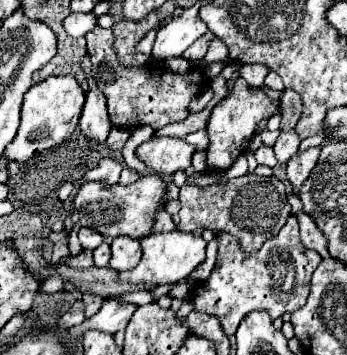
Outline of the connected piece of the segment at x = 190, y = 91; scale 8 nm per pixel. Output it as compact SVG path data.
M94 27L85 38L87 53L92 62L92 77L98 87L102 87L112 125L116 127L132 129L150 125L154 129L162 129L168 123L182 121L188 117L190 101L210 87L210 79L206 77L202 67L190 67L188 73L174 73L160 67L124 67L112 47L112 29Z

